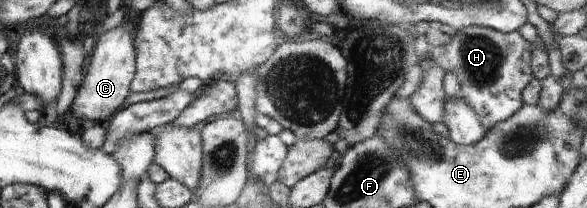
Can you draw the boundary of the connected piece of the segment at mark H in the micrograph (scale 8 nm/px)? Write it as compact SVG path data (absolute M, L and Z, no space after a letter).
M479 25L458 28L446 46L434 46L428 50L444 72L454 73L460 84L458 95L468 102L485 130L492 130L514 115L523 105L521 97L526 85L535 77L531 67L533 44L515 31L504 34Z

